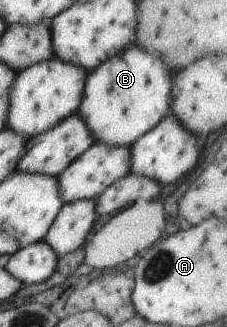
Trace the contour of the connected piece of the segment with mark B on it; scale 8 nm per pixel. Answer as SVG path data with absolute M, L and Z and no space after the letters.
M128 47L120 55L100 63L85 79L78 115L86 122L96 141L109 146L128 146L156 127L171 113L172 75L158 55Z

